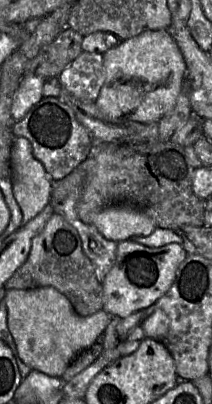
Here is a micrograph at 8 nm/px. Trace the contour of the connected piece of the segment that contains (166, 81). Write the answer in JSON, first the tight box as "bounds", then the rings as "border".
{"bounds":[95,30,186,124],"border":[[[167,30],[145,31],[103,54],[104,84],[95,104],[109,118],[141,124],[157,122],[175,105],[185,85],[186,64]]]}

